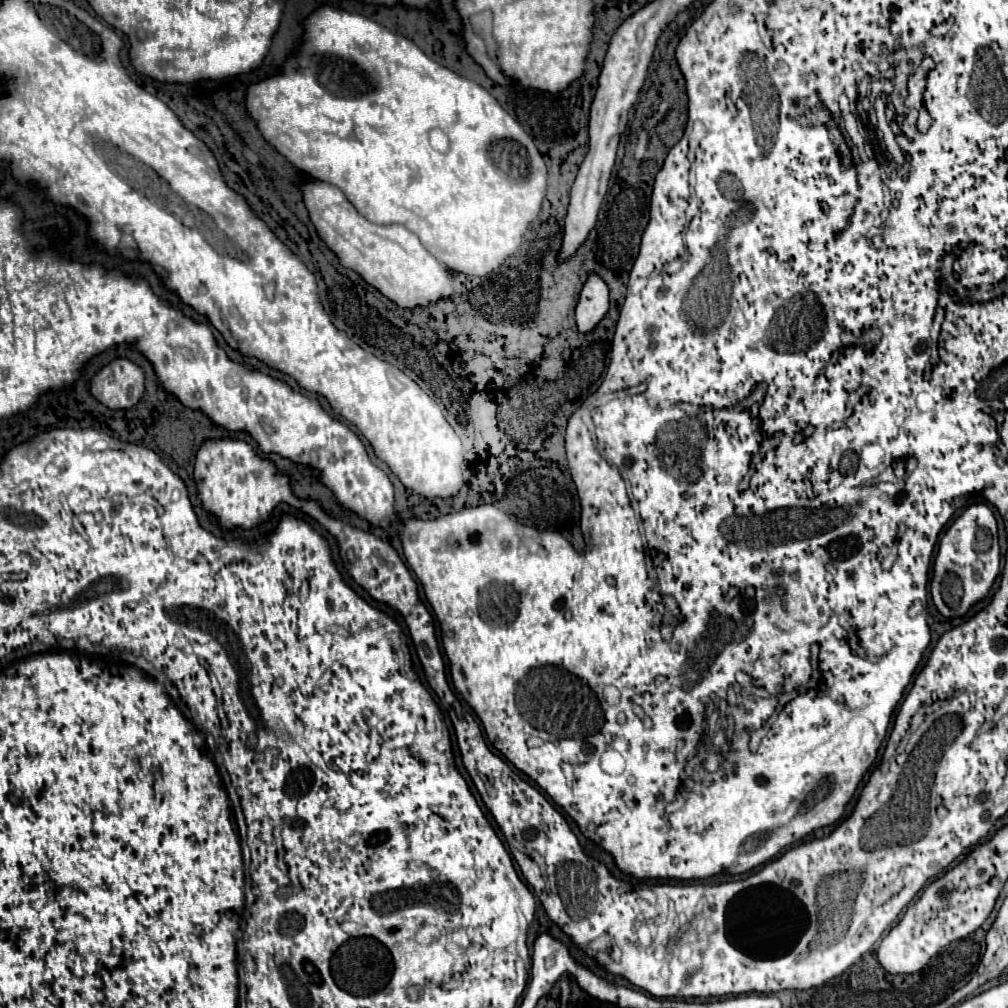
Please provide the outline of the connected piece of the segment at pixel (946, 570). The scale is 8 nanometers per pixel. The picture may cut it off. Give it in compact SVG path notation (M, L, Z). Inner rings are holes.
M970 504L950 524L950 528L944 532L940 540L930 580L932 602L942 616L960 618L990 592L998 572L1000 572L1000 548L998 548L996 518L986 504Z

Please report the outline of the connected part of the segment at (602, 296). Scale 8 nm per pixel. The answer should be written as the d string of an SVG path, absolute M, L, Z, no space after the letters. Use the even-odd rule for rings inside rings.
M590 274L582 284L574 312L578 330L590 332L604 318L606 312L608 312L608 286L600 276Z

